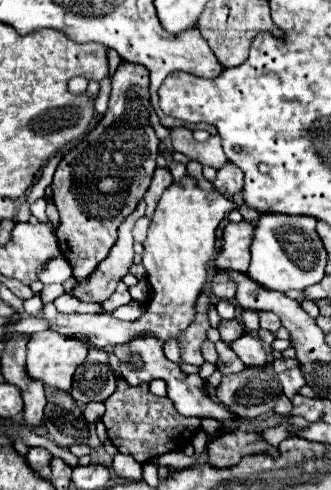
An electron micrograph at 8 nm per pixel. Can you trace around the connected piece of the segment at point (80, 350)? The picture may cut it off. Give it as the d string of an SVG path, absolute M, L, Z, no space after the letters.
M43 330L43 332L35 332L29 338L27 344L27 374L33 380L39 380L47 386L51 386L53 390L71 390L71 380L73 380L73 372L75 368L87 358L87 344L79 338L71 338L71 336L61 336L57 332L51 330Z

